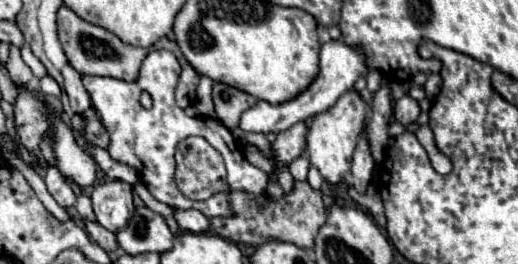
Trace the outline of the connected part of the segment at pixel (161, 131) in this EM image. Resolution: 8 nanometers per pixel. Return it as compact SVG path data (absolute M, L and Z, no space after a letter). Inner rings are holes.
M159 49L159 51L151 51L145 57L143 65L139 69L139 81L123 83L123 81L111 79L111 77L83 77L83 85L89 91L93 107L101 115L101 121L111 135L109 155L115 161L121 161L121 163L135 167L135 171L139 173L139 179L147 185L147 189L151 191L151 195L155 199L159 199L161 203L167 203L171 207L179 207L179 209L197 209L205 217L231 215L227 193L217 193L217 195L209 197L207 201L191 201L179 193L179 189L175 187L175 181L173 181L173 173L175 173L173 153L177 147L177 139L185 139L189 135L199 135L203 139L215 139L215 149L221 153L225 167L227 167L229 189L243 189L243 191L251 191L255 195L261 195L267 189L269 175L245 159L241 145L233 139L229 129L219 119L189 117L175 103L173 91L175 91L179 73L181 73L181 69L179 69L175 55L171 51ZM141 91L147 91L151 95L151 99L153 99L151 109L141 107L141 103L139 103Z

